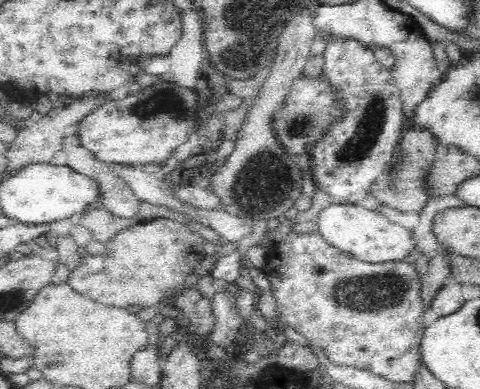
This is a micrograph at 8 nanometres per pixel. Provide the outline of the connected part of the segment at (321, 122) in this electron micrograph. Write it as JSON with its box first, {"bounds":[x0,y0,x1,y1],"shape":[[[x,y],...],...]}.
{"bounds":[270,73,347,158],"shape":[[[301,73],[292,81],[282,106],[273,111],[270,117],[270,130],[275,142],[296,158],[303,155],[309,145],[313,147],[327,138],[332,133],[331,127],[341,119],[345,119],[345,115],[347,115],[347,107],[342,99],[339,99],[338,91],[331,86],[327,76],[323,76],[323,73],[318,76]]]}

